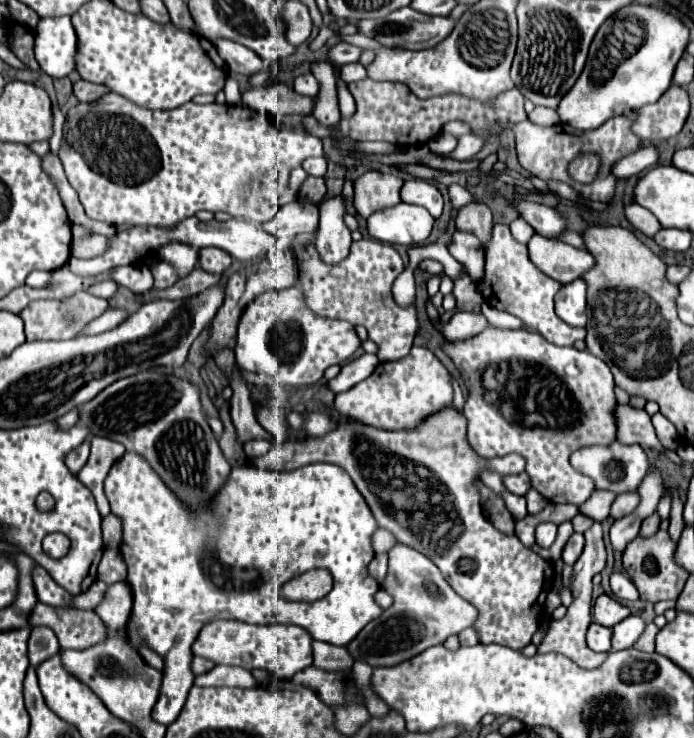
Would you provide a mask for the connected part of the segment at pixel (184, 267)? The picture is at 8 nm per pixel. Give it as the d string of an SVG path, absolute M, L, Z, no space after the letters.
M170 241L162 247L158 247L156 251L158 259L166 259L172 261L172 265L176 265L176 269L180 269L180 273L188 273L192 271L192 267L198 263L200 257L200 249L188 243L180 243L180 241Z

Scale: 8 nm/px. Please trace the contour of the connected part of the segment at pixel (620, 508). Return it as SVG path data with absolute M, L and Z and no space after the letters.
M632 491L632 493L622 493L622 495L618 495L616 497L616 501L614 501L614 505L612 505L612 517L614 519L620 519L620 517L624 517L624 515L628 515L628 513L632 513L636 507L638 507L638 503L640 503L640 495L638 495L638 491Z

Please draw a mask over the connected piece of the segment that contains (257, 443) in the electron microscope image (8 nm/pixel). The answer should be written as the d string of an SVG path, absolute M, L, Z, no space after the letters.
M252 439L244 445L244 451L248 457L262 457L264 453L270 451L270 443L264 439Z

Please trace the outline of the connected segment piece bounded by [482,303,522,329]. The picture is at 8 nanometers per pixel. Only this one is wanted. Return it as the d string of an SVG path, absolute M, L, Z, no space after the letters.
M486 303L482 305L482 313L484 313L484 317L488 319L488 323L492 327L504 327L504 329L518 329L518 327L522 327L522 321L518 317L502 313L502 311L486 305Z

